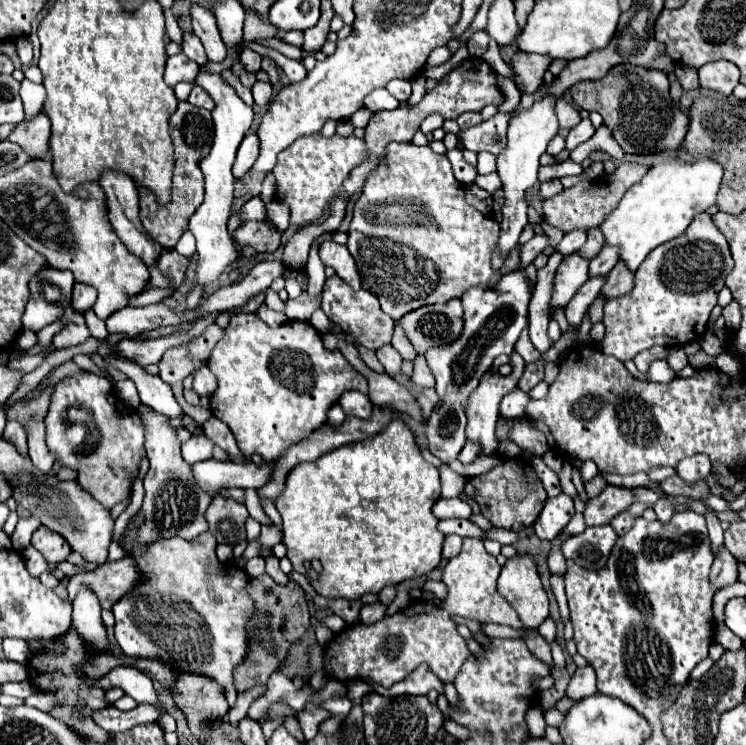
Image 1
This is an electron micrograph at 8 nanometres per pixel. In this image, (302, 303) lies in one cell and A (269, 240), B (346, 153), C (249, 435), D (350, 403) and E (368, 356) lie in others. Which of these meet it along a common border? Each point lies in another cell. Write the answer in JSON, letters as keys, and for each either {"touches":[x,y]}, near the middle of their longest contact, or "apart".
{"A":"apart","B":"apart","C":{"touches":[299,320]},"D":"apart","E":"apart"}

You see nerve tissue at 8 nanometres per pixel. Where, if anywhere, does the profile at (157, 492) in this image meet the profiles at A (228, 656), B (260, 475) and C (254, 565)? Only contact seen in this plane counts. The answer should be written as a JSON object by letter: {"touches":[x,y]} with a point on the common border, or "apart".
{"A":{"touches":[166,537]},"B":{"touches":[199,482]},"C":"apart"}

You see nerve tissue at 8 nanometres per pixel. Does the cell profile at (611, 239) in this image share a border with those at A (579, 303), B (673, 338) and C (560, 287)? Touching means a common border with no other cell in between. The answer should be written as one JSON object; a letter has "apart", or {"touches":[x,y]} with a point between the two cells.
{"A":"apart","B":{"touches":[679,236]},"C":"apart"}

